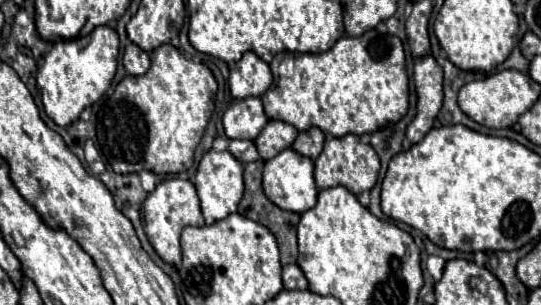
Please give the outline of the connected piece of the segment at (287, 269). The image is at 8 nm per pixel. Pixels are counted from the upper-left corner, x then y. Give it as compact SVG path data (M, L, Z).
M285 265L283 267L283 285L285 289L307 289L307 279L299 265Z

